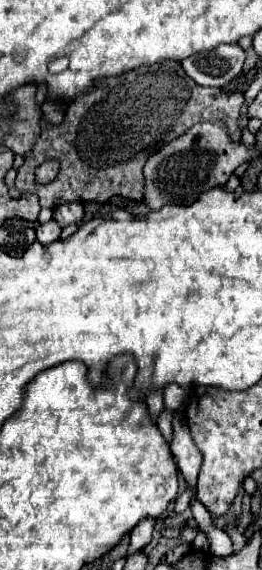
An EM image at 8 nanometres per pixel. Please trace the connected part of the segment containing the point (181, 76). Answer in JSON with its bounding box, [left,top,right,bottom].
[16,61,246,207]

